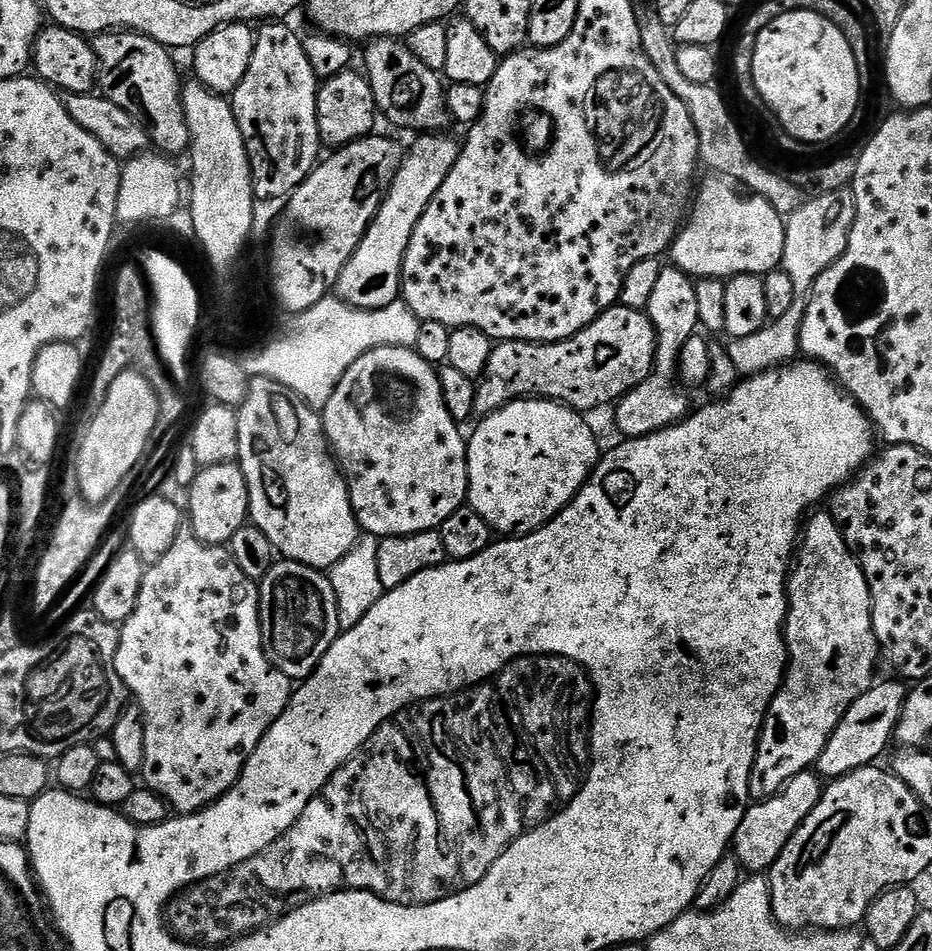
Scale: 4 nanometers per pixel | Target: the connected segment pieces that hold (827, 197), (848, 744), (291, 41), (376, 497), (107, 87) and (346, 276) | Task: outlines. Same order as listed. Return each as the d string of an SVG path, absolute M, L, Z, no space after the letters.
M851 187L822 192L808 199L801 203L798 210L787 213L784 226L782 271L790 274L790 282L794 282L797 294L811 293L817 278L843 254L856 217Z
M892 680L886 681L885 684L876 682L867 688L849 706L836 729L830 734L822 754L818 754L814 765L815 771L825 781L831 782L859 768L875 765L879 761L876 759L887 750L888 743L893 743L896 723L900 721L900 712L904 709L906 688L903 683Z
M265 22L259 25L254 54L250 58L250 70L246 70L246 78L242 78L240 85L230 94L232 113L238 122L238 130L242 130L252 171L252 194L264 200L283 201L291 196L322 156L316 113L318 77L310 66L310 58L306 58L303 39L299 35L296 37L288 26L284 22Z
M375 348L362 354L362 358L358 358L358 362L354 362L354 366L350 366L350 370L346 370L342 382L338 382L330 402L326 402L326 406L322 410L322 419L329 449L335 456L340 471L344 474L344 481L348 484L352 512L356 515L357 524L367 535L383 538L385 536L409 536L419 532L431 532L439 529L440 524L446 522L446 518L450 518L450 514L454 514L454 510L465 507L468 498L466 436L465 433L460 433L463 432L461 425L457 424L454 418L450 418L450 410L446 410L446 402L442 402L439 371L433 365L427 364L418 355L415 348Z
M117 30L104 32L92 40L92 49L98 58L98 92L122 106L148 129L148 139L157 144L161 153L176 158L179 152L189 151L192 135L182 106L182 79L176 73L173 53L137 32Z
M420 134L415 137L412 149L403 153L400 169L394 174L391 186L384 193L378 214L370 223L358 250L350 258L334 285L339 299L352 308L381 308L390 306L402 296L404 259L414 234L414 226L426 214L426 206L438 194L446 174L458 162L461 141L451 140L448 134Z

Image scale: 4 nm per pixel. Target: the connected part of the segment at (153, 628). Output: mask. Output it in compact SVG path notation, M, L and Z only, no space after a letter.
M182 530L176 535L176 541L158 558L155 564L145 571L142 578L142 586L138 594L138 602L134 606L134 614L119 625L120 645L116 655L116 669L118 678L122 678L125 689L136 699L135 707L138 709L144 724L144 737L146 738L146 758L142 769L143 783L153 792L162 797L169 809L176 814L199 812L208 807L220 796L225 796L230 788L236 785L236 779L242 774L252 751L264 740L264 735L270 730L270 726L286 710L286 706L292 700L294 691L293 681L288 679L268 661L262 642L262 630L260 629L260 589L257 581L246 578L242 574L238 562L234 562L232 553L227 547L218 544L202 542L190 530Z

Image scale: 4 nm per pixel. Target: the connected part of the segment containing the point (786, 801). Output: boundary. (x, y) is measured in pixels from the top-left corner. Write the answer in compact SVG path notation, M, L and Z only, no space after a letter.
M809 770L790 778L790 782L778 794L765 800L749 803L746 814L732 839L732 848L741 869L748 874L764 874L774 866L778 854L786 850L786 842L798 830L798 826L818 806L822 780L815 771Z

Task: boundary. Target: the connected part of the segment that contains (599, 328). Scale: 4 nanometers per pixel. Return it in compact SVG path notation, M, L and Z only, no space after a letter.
M613 306L606 309L593 324L586 326L569 340L559 340L557 344L531 344L521 340L497 343L490 354L490 362L476 385L475 415L483 418L510 402L529 398L554 400L588 414L591 408L600 408L603 404L615 405L652 373L655 362L656 331L647 315L633 308Z

